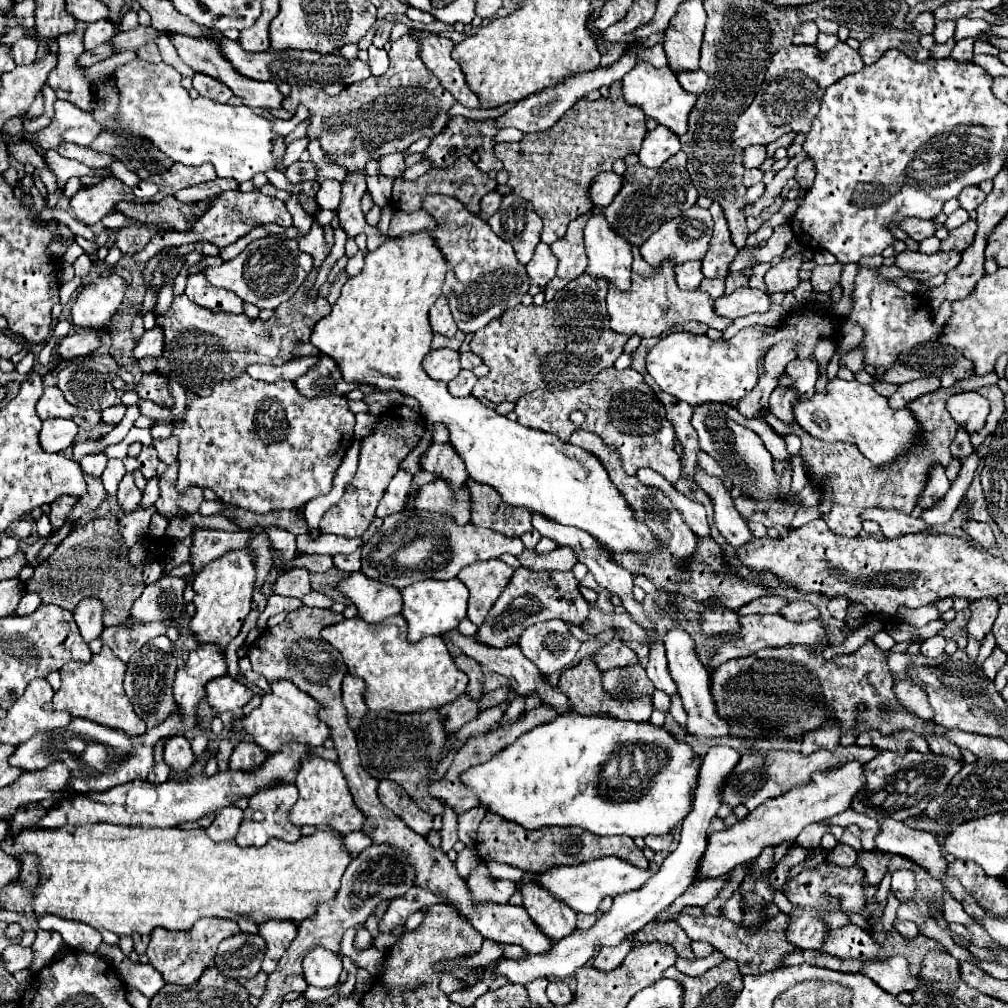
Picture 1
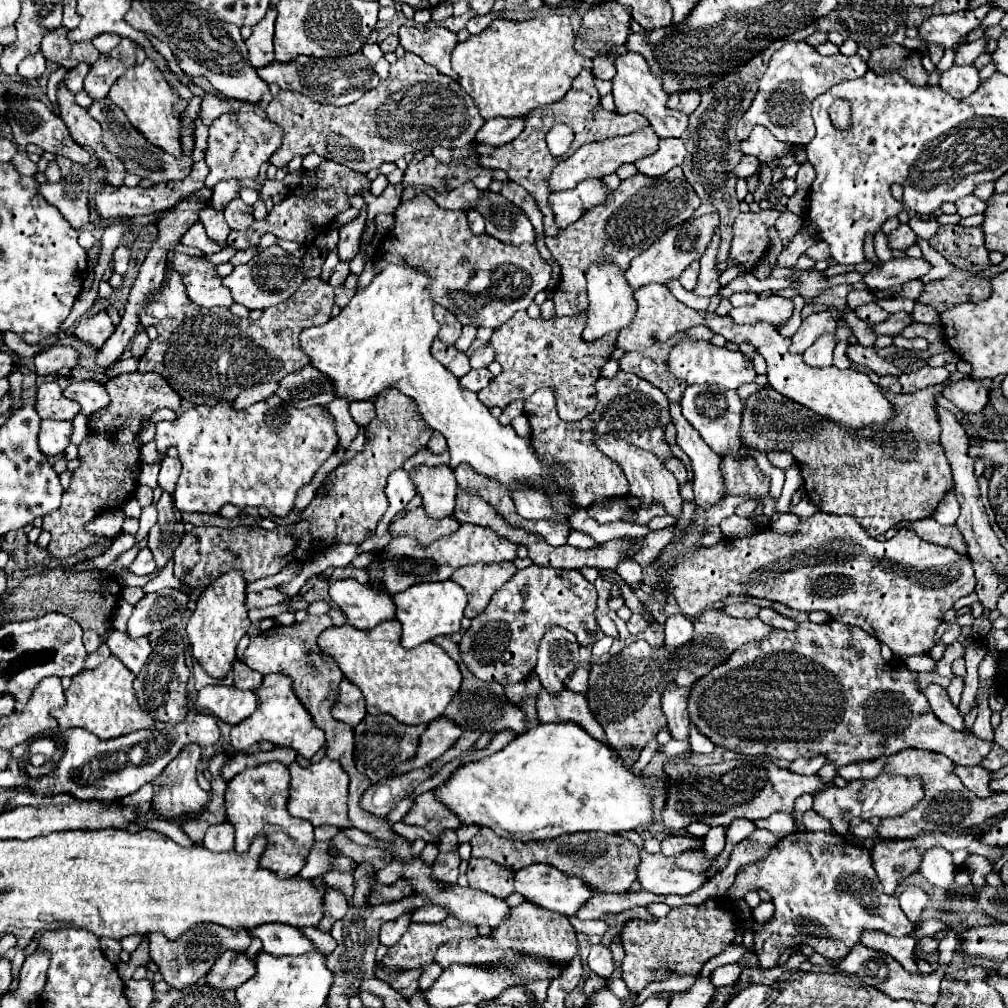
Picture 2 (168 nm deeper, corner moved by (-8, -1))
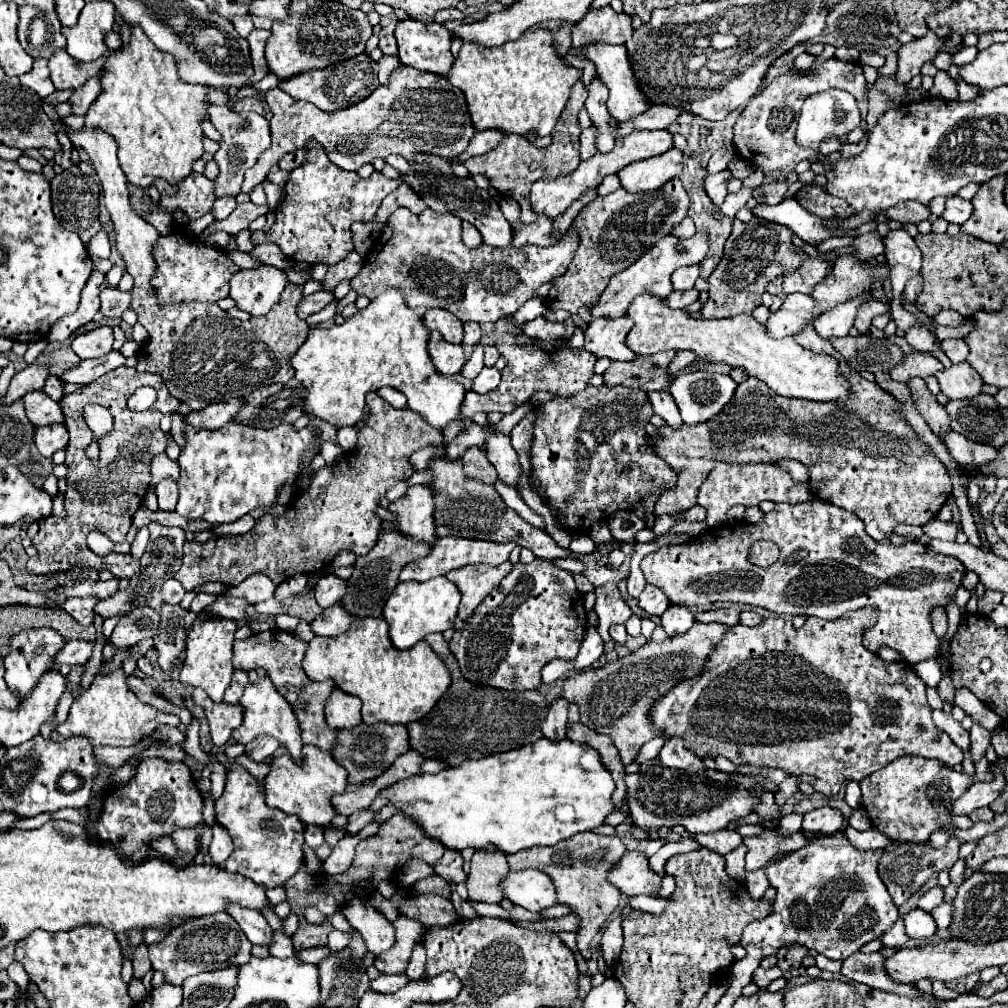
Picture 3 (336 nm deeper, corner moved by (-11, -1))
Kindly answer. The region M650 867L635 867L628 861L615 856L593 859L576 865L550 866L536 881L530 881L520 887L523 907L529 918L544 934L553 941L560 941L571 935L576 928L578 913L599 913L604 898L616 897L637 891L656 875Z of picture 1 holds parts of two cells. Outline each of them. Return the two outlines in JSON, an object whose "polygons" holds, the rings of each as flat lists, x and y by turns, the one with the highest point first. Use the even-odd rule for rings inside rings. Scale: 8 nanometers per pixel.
{"polygons":[[[606,856,576,865,550,866,543,874,540,873,536,882,541,887,545,887,549,894,560,899,560,902,572,907,572,910,583,914,593,914,599,913,604,898,614,898,616,895,637,891,644,887,644,884,656,873,650,867,635,867,624,859]],[[530,881,519,890,529,918,548,938,560,941,577,930,578,912,549,894,545,887,541,887,536,881]]]}

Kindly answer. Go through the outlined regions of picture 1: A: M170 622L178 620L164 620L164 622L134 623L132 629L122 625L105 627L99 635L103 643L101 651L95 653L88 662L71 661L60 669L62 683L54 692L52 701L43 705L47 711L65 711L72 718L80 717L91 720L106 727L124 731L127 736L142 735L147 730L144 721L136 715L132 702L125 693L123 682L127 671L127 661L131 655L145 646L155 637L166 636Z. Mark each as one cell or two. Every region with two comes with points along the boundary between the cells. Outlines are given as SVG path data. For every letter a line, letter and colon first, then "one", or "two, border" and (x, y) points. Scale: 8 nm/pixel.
A: two, border (103, 646), (106, 645), (126, 662)

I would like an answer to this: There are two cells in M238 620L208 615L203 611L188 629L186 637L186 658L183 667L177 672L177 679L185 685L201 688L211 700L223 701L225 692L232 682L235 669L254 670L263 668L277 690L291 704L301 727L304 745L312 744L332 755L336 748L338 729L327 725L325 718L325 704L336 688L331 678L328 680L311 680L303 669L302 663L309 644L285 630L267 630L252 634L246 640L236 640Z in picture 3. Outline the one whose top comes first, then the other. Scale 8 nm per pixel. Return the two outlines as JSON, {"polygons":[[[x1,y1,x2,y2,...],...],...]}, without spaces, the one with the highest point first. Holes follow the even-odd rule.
{"polygons":[[[203,611,188,629,186,637,186,658,177,672,177,679,185,685,201,688,211,700,223,701,225,692,232,682,235,667,232,664,232,649,236,640,238,620,208,615]],[[267,630,252,634,246,640,235,640,232,649,232,664,236,669,254,670,263,668,277,690,291,704,301,727,302,739,304,745,312,744,321,750,332,755,336,748,336,739,338,729,331,728,327,725,325,718,325,704,331,696,331,692,336,688,331,678,328,680,311,680,303,669,302,663,309,644,293,634,293,632,285,632,285,630]]]}

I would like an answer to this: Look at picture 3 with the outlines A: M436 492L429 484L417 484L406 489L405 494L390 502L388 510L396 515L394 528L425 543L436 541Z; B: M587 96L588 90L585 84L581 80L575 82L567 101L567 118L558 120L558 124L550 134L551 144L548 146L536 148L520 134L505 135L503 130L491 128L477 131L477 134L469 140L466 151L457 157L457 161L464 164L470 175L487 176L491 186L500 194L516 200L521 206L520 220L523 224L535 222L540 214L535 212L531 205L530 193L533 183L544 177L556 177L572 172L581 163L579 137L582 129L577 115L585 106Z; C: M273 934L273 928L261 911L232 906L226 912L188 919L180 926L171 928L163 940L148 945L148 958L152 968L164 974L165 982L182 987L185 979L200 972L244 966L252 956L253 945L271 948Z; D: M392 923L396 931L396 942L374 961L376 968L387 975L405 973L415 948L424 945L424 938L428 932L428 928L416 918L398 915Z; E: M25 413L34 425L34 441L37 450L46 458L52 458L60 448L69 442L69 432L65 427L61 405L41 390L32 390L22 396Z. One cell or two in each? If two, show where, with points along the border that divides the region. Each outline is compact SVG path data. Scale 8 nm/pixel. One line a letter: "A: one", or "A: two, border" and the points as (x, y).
A: one
B: two, border (506, 135), (493, 149), (467, 157), (461, 162)
C: two, border (226, 913), (230, 915), (246, 937), (254, 944)
D: one
E: two, border (63, 423), (48, 423), (38, 425), (35, 428)

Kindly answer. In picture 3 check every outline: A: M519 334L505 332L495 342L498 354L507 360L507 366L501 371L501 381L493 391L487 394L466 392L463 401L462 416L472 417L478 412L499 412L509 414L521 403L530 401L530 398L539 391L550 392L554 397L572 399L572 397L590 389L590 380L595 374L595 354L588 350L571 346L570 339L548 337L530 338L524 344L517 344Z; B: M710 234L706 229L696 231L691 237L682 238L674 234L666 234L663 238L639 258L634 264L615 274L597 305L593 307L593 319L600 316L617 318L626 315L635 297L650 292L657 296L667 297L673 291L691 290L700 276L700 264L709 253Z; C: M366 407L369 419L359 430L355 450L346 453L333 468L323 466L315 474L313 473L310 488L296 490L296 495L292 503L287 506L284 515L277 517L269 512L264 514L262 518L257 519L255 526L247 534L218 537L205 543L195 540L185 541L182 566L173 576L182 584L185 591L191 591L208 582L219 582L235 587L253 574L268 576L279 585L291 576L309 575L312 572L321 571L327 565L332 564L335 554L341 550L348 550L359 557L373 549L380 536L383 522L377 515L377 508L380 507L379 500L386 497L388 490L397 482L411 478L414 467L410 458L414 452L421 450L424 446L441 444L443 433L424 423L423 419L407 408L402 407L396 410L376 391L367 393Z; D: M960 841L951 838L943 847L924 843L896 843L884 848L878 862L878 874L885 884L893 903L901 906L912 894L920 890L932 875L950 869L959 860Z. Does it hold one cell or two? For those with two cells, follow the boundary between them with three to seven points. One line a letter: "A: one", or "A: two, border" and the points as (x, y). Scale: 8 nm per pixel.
A: one
B: two, border (697, 264), (682, 265), (670, 276), (674, 290)
C: one
D: one

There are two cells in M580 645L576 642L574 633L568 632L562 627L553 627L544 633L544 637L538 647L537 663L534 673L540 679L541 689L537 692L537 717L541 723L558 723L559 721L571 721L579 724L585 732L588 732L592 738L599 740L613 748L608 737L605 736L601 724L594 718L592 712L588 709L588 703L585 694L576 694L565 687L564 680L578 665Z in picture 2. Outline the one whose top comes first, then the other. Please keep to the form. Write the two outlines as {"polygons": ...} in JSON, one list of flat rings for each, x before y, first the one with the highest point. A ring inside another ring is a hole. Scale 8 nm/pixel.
{"polygons":[[[553,627,544,633,544,637,538,647,537,663,534,673,540,679,541,688,545,688,546,692,555,695,565,688,564,680,578,665,580,645,576,642,574,633,568,632,562,627]],[[565,687,561,692,551,695,549,692,546,692,545,688,541,688,537,692,536,709,539,722,574,722,574,724,579,724,580,728,583,728,595,740,599,740,602,744,613,748,608,741,608,737,605,736,601,724,588,709,585,694,576,694]]]}

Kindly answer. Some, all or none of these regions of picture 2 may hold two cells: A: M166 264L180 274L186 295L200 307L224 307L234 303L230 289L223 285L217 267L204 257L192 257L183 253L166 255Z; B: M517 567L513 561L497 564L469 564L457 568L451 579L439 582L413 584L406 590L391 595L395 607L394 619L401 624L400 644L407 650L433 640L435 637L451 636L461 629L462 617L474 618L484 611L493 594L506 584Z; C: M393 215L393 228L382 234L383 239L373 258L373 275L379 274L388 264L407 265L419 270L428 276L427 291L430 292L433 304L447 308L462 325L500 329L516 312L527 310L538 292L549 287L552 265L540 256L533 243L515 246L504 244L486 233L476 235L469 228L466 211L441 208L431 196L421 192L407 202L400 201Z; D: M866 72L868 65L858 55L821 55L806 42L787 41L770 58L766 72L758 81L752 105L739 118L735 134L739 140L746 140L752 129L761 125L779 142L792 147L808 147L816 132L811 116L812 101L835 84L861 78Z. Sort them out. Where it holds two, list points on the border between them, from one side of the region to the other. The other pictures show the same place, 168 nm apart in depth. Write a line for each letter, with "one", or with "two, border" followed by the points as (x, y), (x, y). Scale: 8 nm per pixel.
A: one
B: two, border (450, 579), (455, 581), (465, 591), (466, 603), (462, 612), (464, 616)
C: one
D: one

